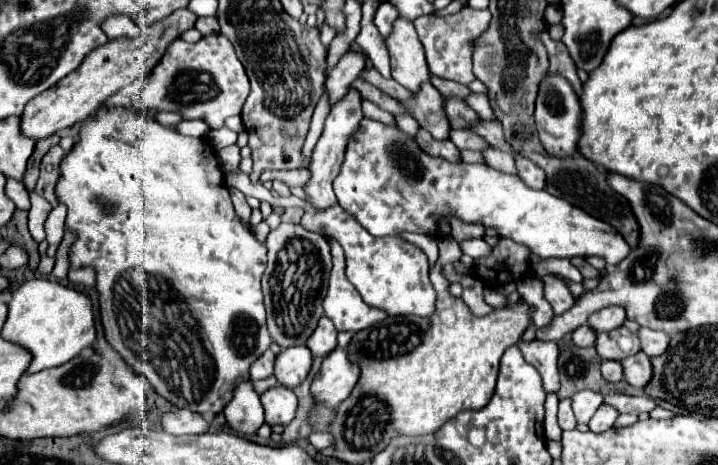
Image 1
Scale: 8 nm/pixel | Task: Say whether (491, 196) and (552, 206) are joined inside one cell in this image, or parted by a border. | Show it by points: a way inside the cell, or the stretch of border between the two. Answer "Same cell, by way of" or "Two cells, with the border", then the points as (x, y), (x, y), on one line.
Same cell, by way of (492, 195)

